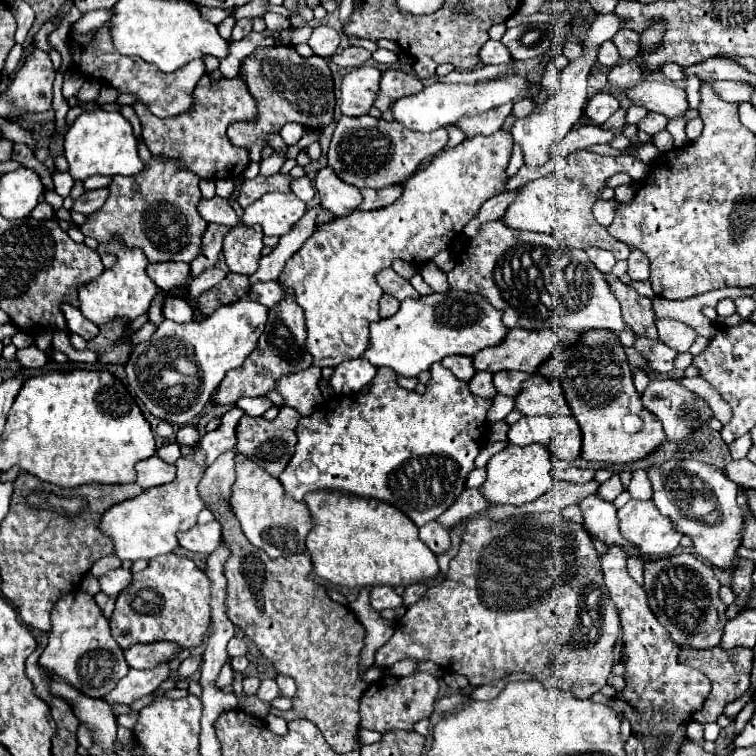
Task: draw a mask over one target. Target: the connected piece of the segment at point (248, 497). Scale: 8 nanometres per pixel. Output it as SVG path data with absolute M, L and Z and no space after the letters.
M236 454L236 482L232 486L230 506L240 520L244 536L256 546L262 548L270 558L286 558L302 554L306 550L304 540L312 530L312 514L304 502L296 502L292 496L286 496L280 480L270 476L266 470L258 468L248 456Z

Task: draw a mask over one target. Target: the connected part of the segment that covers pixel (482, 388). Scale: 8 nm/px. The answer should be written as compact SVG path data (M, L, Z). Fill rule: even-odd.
M476 372L474 378L470 380L470 390L472 390L472 394L482 396L482 398L494 398L496 388L492 384L492 374L490 372Z

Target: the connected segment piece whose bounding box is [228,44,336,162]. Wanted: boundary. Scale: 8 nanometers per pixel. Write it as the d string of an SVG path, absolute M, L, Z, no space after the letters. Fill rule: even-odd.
M286 44L258 48L244 60L240 76L244 78L250 94L258 102L258 120L230 124L228 138L234 146L246 148L252 162L260 162L264 138L268 134L278 134L284 124L296 122L308 130L322 130L334 120L336 98L332 72L328 68L328 62L320 56L302 58L292 46Z

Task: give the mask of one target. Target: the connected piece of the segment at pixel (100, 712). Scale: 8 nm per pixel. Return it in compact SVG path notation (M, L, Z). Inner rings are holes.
M54 680L50 690L56 696L62 696L70 702L78 720L92 728L94 742L100 742L102 746L112 748L110 744L114 744L116 740L116 716L112 714L110 706L106 706L102 700L94 700L92 696L78 692L76 688L60 680Z

